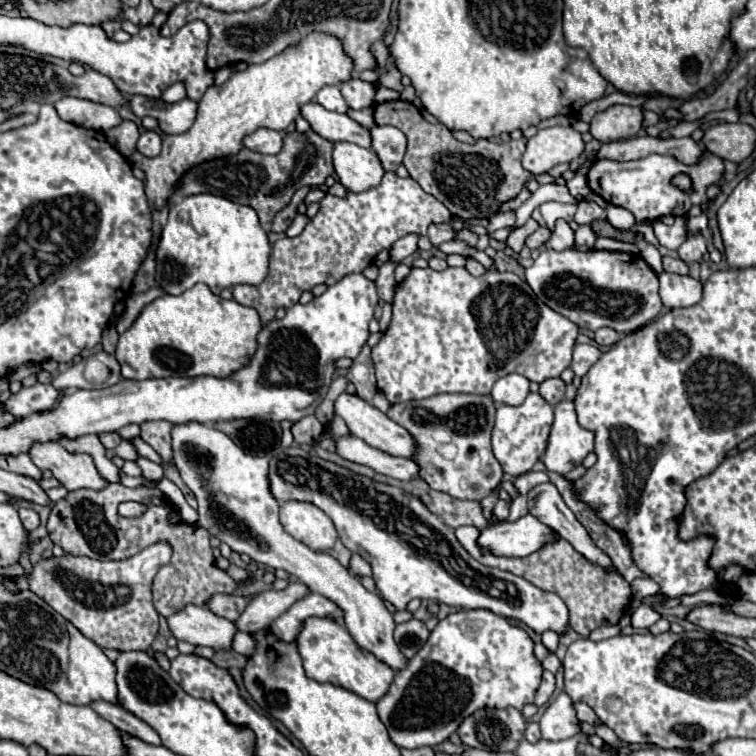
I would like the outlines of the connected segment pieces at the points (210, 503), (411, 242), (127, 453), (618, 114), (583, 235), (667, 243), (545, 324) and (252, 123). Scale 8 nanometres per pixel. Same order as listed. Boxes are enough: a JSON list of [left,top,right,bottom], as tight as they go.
[[172,421,406,671],[390,233,418,261],[106,441,138,459],[590,105,642,143],[576,225,596,251],[654,217,688,249],[372,267,578,403],[130,31,354,209]]

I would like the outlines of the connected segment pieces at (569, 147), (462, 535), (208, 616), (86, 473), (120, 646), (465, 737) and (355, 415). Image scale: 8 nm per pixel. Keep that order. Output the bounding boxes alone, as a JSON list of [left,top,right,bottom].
[[522,127,584,175],[456,527,632,637],[166,605,236,651],[28,441,106,489],[26,541,172,651],[458,707,526,751],[334,393,418,457]]

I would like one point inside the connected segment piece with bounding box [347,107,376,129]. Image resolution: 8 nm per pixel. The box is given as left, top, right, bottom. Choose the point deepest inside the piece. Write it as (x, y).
(365, 117)

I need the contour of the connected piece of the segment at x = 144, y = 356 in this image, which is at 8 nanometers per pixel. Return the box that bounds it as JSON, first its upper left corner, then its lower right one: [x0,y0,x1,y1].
[116,285,262,379]

